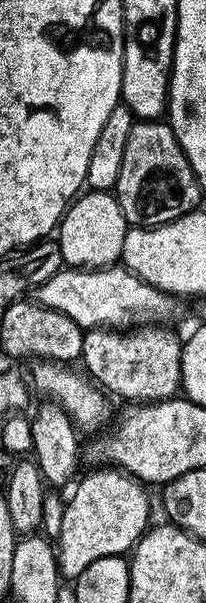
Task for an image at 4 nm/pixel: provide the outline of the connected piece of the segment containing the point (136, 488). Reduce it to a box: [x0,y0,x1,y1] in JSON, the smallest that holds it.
[54,466,150,582]

